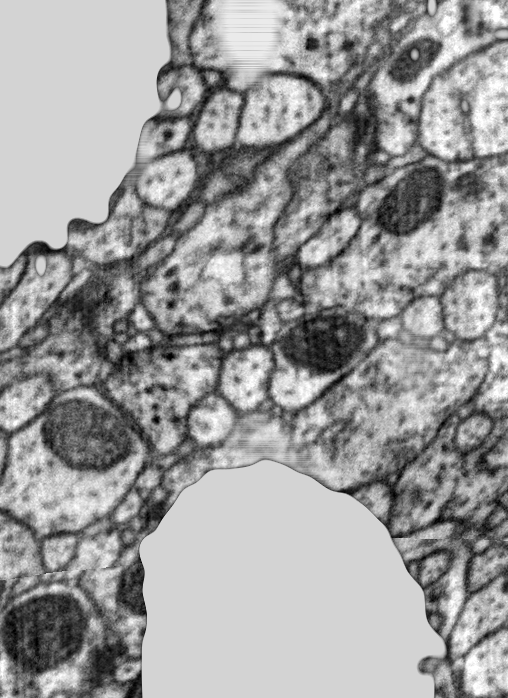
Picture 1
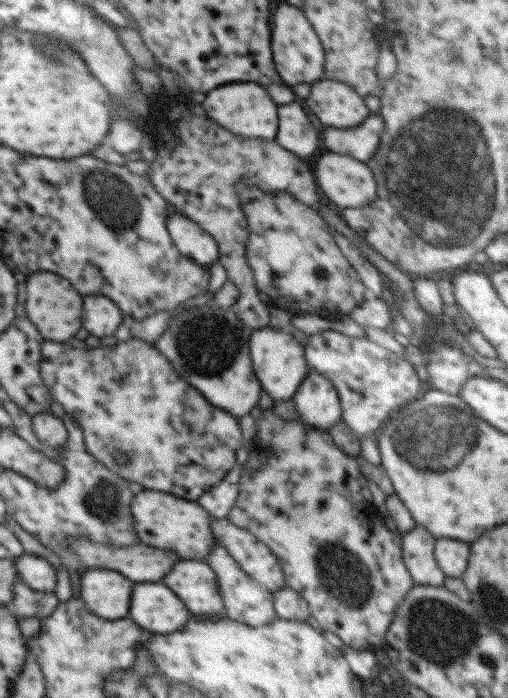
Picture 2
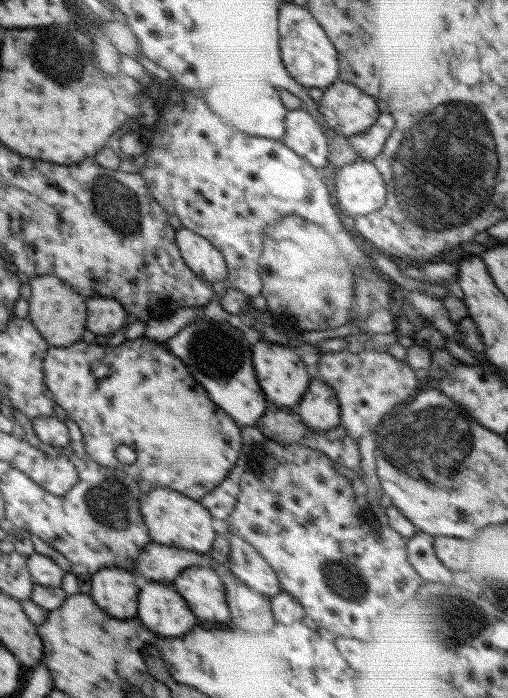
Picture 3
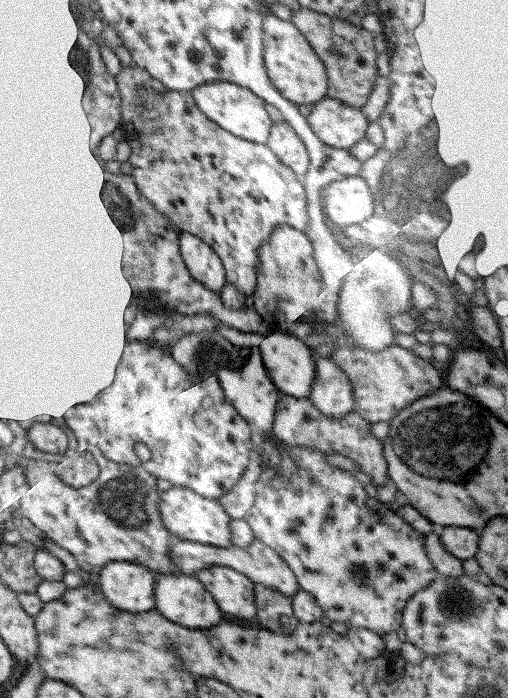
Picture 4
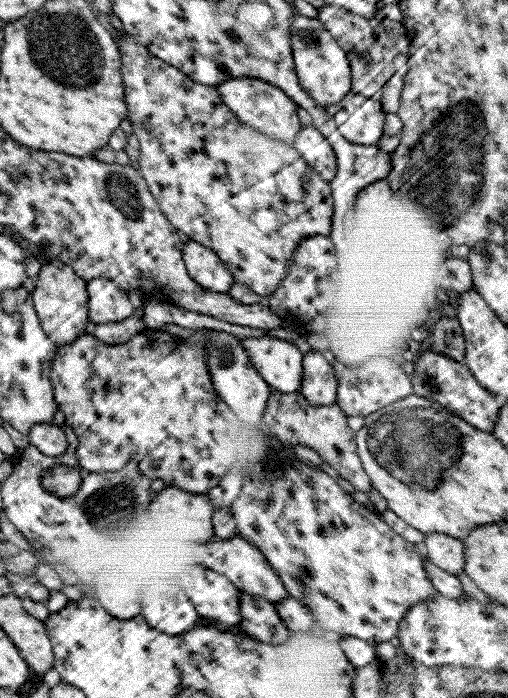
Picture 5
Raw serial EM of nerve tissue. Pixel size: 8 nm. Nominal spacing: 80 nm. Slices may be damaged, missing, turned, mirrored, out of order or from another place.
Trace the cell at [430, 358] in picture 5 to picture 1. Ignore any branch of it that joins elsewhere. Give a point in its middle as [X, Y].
[14, 406]

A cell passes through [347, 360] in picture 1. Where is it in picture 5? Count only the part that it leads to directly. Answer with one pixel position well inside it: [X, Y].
[236, 380]

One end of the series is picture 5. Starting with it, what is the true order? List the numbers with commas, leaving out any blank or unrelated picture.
5, 4, 3, 2, 1

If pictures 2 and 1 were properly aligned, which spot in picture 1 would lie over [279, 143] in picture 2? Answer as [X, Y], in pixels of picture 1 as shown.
[234, 142]

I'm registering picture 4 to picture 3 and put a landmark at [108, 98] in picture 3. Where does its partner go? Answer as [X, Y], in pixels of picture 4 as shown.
[101, 103]

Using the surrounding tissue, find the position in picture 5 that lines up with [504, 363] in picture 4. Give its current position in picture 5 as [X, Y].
[469, 371]

